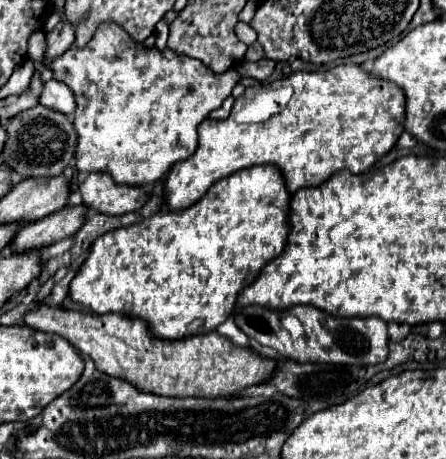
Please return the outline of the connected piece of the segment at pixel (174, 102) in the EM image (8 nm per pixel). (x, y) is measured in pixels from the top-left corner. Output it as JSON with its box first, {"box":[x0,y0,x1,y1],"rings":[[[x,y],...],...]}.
{"box":[47,22,241,186],"rings":[[[103,22],[97,32],[93,34],[91,42],[87,42],[83,48],[79,46],[71,46],[65,54],[53,58],[47,62],[47,66],[51,68],[53,72],[53,78],[67,84],[69,90],[73,92],[75,96],[75,116],[73,116],[73,126],[75,126],[75,132],[77,132],[77,150],[75,150],[75,168],[79,170],[79,174],[91,174],[91,172],[109,172],[113,176],[113,180],[117,184],[127,184],[127,186],[147,186],[147,184],[153,184],[157,182],[165,172],[171,170],[171,166],[175,162],[181,162],[181,160],[187,160],[191,158],[191,154],[197,150],[197,126],[209,116],[211,110],[219,108],[221,102],[231,96],[231,90],[233,86],[241,80],[241,76],[237,70],[231,68],[223,74],[215,74],[213,70],[209,70],[207,66],[203,66],[203,62],[195,60],[195,58],[189,58],[189,56],[181,56],[181,54],[175,54],[173,50],[165,48],[165,50],[157,50],[157,48],[145,48],[143,44],[131,40],[131,36],[119,26],[119,24],[113,24],[113,22]]]}

